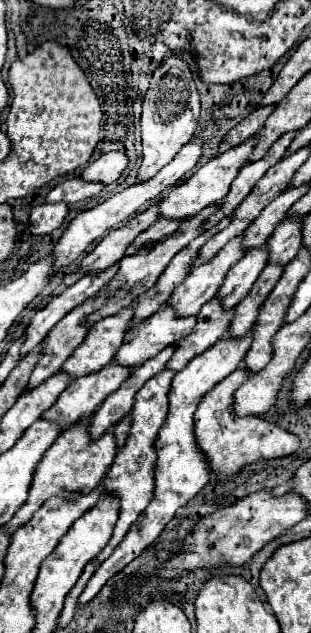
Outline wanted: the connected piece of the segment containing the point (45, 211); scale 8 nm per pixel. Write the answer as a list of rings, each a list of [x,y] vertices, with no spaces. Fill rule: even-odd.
[[[44,203],[32,209],[30,213],[30,231],[34,235],[46,235],[58,229],[68,215],[66,203]]]

